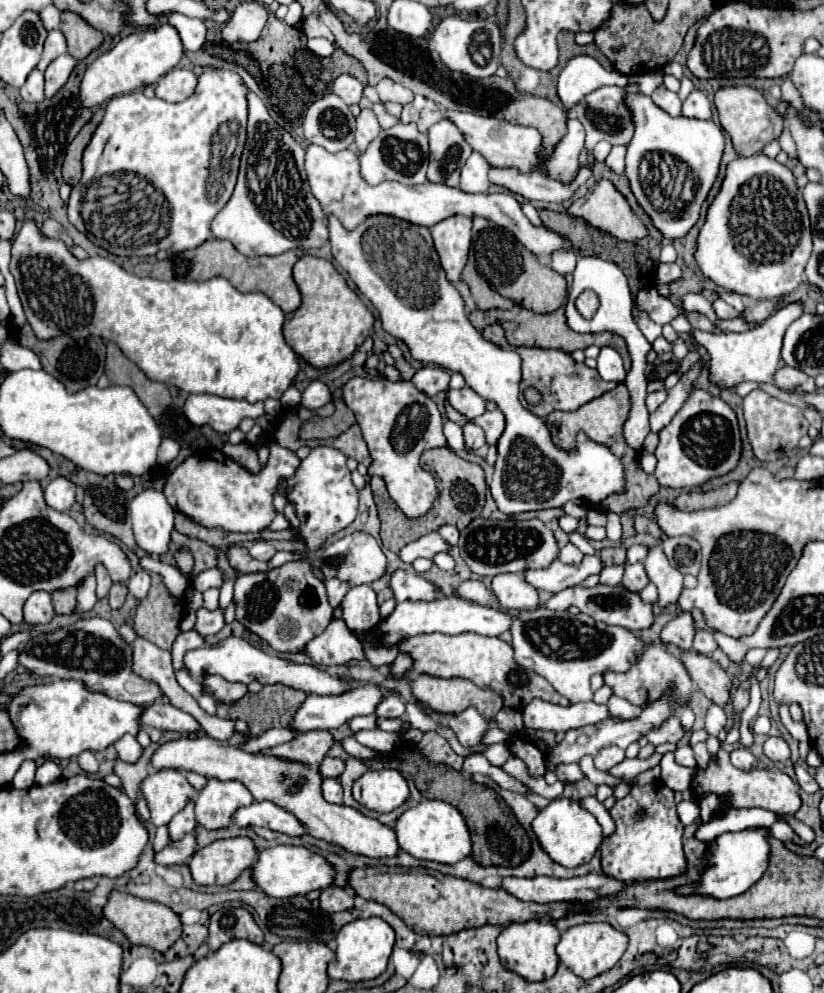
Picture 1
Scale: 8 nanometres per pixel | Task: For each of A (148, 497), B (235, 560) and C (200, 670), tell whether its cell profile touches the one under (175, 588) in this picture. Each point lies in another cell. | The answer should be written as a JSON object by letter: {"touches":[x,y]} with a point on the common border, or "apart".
{"A":{"touches":[154,555]},"B":"apart","C":"apart"}

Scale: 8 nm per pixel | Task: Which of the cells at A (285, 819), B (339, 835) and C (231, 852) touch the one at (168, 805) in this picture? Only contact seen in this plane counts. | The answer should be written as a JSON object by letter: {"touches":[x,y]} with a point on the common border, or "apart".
{"A":"apart","B":{"touches":[171,768]},"C":"apart"}

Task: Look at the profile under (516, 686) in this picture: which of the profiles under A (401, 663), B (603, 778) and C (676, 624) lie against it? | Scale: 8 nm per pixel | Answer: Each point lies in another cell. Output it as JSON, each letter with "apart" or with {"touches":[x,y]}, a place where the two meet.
{"A":{"touches":[410,657]},"B":"apart","C":"apart"}

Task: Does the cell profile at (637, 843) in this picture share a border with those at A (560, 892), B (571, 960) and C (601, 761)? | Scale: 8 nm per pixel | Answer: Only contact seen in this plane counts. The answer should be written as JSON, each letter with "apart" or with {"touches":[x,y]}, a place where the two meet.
{"A":{"touches":[615,878]},"B":"apart","C":"apart"}

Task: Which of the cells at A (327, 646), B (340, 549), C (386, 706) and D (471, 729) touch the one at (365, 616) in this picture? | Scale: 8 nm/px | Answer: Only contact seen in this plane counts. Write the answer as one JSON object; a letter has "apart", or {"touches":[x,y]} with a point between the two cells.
{"A":{"touches":[347,625]},"B":{"touches":[360,584]},"C":"apart","D":"apart"}

